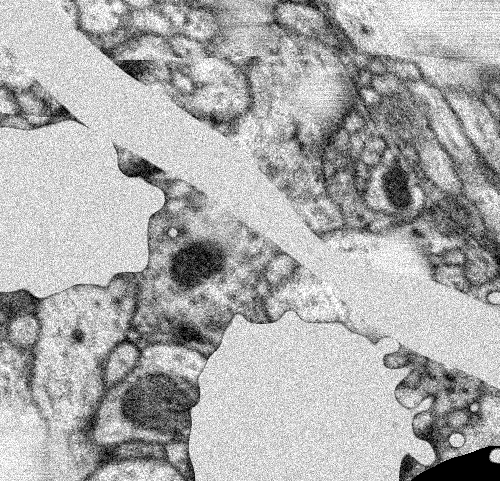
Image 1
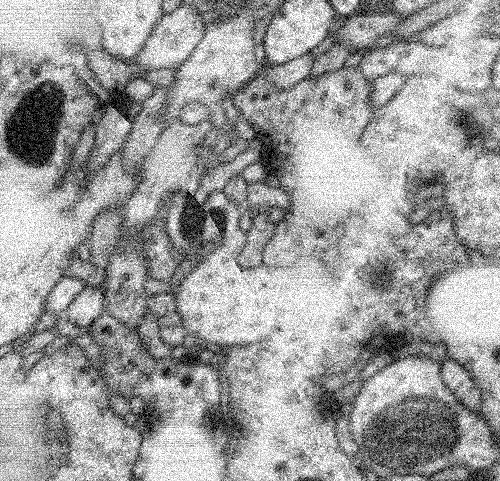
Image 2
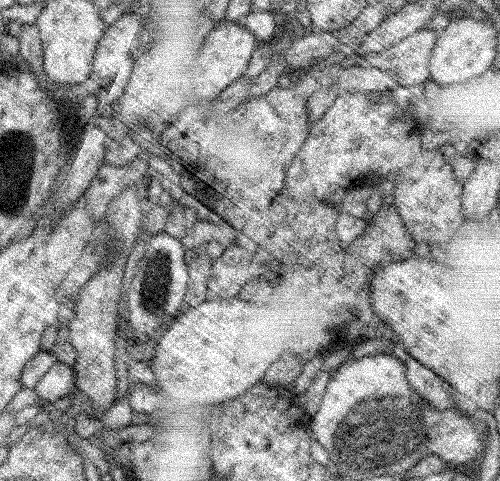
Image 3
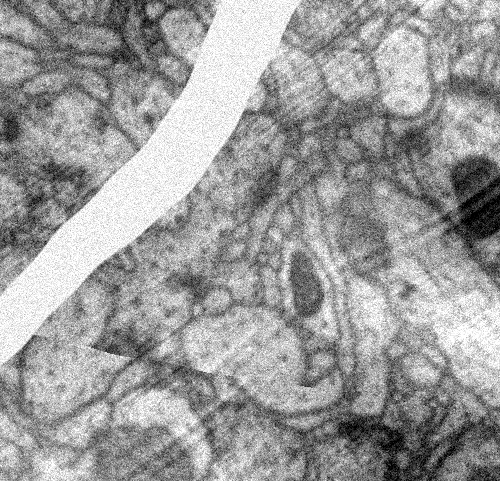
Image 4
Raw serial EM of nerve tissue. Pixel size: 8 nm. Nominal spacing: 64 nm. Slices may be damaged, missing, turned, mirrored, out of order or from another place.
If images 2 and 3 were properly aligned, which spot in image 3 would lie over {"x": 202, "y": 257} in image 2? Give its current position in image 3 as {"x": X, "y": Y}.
{"x": 166, "y": 323}

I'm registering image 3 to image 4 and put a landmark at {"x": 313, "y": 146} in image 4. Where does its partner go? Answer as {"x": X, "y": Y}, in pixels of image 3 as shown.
{"x": 146, "y": 142}

